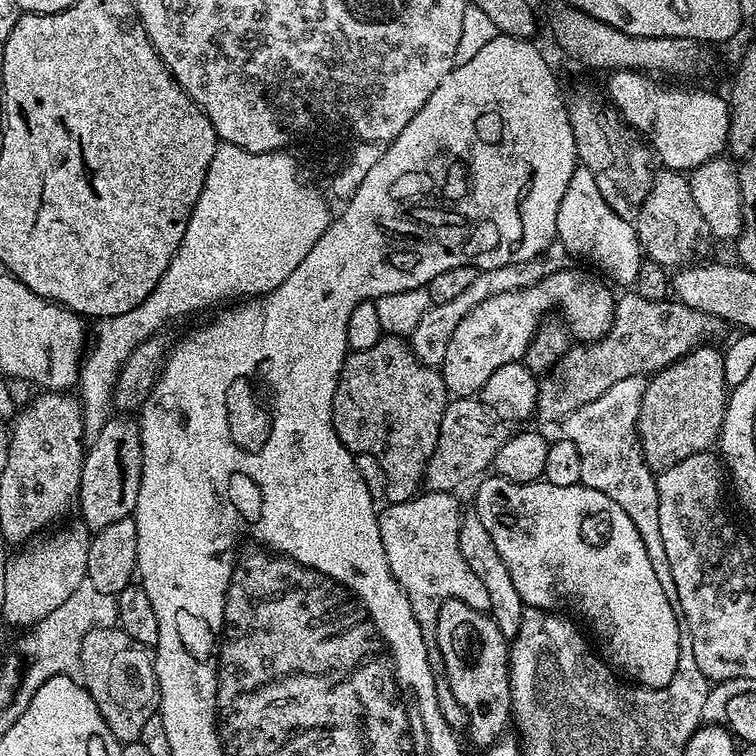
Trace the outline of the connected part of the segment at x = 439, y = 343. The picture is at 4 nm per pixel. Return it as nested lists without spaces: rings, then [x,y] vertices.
[[[537,258],[535,260],[525,260],[521,264],[508,264],[506,267],[495,267],[494,270],[479,271],[473,283],[469,285],[468,289],[465,289],[465,292],[461,293],[460,297],[453,298],[449,302],[435,304],[422,316],[418,326],[415,327],[412,335],[408,338],[412,352],[423,364],[435,368],[439,367],[444,363],[446,348],[449,346],[454,329],[474,306],[478,306],[479,303],[497,294],[504,294],[510,290],[522,289],[537,284],[553,270],[554,264],[551,264],[548,258]]]

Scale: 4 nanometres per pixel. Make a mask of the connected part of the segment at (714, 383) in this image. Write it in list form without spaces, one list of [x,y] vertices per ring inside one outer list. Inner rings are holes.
[[[701,346],[688,352],[681,360],[676,360],[669,368],[663,368],[648,380],[636,429],[640,431],[640,449],[644,461],[657,474],[682,462],[682,458],[690,458],[690,454],[709,451],[720,439],[720,427],[724,421],[730,389],[726,382],[723,351],[719,347],[712,347],[716,346]]]

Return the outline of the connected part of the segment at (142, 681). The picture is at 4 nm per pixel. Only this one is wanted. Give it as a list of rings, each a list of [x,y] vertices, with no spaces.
[[[118,626],[95,628],[82,638],[79,679],[90,698],[94,698],[98,714],[102,714],[106,726],[110,726],[110,734],[114,734],[121,745],[137,743],[142,725],[157,715],[160,706],[153,653],[143,644],[134,642],[134,638]]]

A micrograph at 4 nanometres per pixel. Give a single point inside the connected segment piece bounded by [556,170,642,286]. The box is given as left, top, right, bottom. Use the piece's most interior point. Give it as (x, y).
(587, 228)

